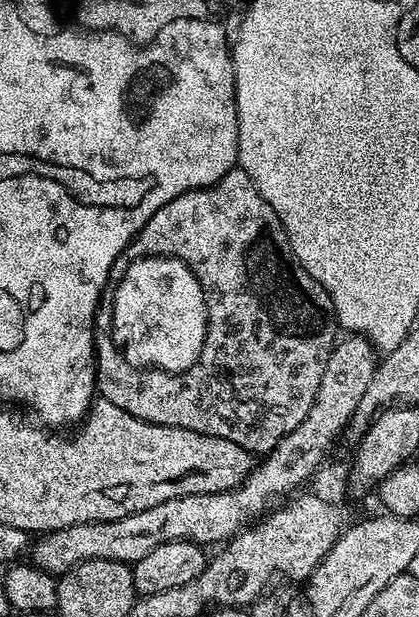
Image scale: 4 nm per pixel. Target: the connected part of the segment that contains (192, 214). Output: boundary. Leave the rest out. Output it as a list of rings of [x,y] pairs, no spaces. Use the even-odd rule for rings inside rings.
[[[235,169],[228,172],[220,181],[216,181],[211,187],[201,187],[198,191],[186,191],[180,197],[176,197],[172,201],[168,201],[168,205],[164,205],[160,209],[156,209],[156,213],[152,213],[152,217],[142,230],[139,231],[137,237],[133,239],[127,247],[122,250],[120,257],[116,257],[116,261],[110,270],[110,276],[106,282],[106,287],[102,290],[102,300],[98,303],[98,312],[94,318],[94,357],[96,360],[96,391],[101,398],[112,401],[112,405],[116,405],[120,409],[124,409],[128,413],[132,413],[138,419],[144,417],[162,417],[172,421],[180,421],[178,426],[180,429],[192,429],[196,433],[204,433],[208,437],[220,437],[224,441],[232,441],[236,445],[240,445],[244,449],[248,449],[251,453],[265,453],[271,451],[275,445],[284,438],[288,433],[292,433],[292,429],[296,429],[300,425],[300,421],[304,421],[304,417],[308,417],[308,411],[312,409],[312,405],[316,401],[316,389],[320,389],[320,377],[324,377],[324,365],[328,365],[328,357],[332,353],[336,342],[336,320],[334,317],[334,306],[328,297],[328,293],[317,283],[311,275],[300,265],[300,261],[296,261],[296,253],[292,253],[292,245],[288,241],[288,233],[284,233],[284,225],[280,221],[280,217],[276,217],[276,209],[272,209],[272,205],[268,205],[268,201],[264,201],[264,197],[260,197],[260,193],[256,189],[256,185],[252,185],[252,177],[248,177],[248,173],[244,173],[240,169]],[[134,259],[139,261],[184,261],[188,264],[188,269],[192,271],[192,275],[198,279],[198,291],[202,297],[202,311],[210,311],[208,317],[214,317],[216,323],[214,327],[222,327],[222,331],[226,331],[226,343],[234,349],[234,363],[230,363],[230,367],[234,369],[234,389],[226,391],[226,395],[234,393],[234,397],[226,397],[222,401],[216,401],[216,405],[188,405],[188,407],[180,407],[178,399],[174,399],[174,403],[168,403],[168,393],[176,389],[152,389],[152,383],[148,385],[148,379],[144,383],[144,379],[150,373],[150,377],[154,375],[154,367],[148,367],[144,373],[135,373],[134,369],[130,367],[130,363],[124,359],[124,351],[120,347],[120,343],[112,341],[110,346],[110,339],[102,333],[102,327],[108,325],[108,317],[112,315],[112,291],[114,291],[114,283],[118,279],[126,279],[128,273],[136,273],[136,263]],[[110,359],[118,368],[120,374],[126,379],[121,379],[118,375],[110,375]]]

